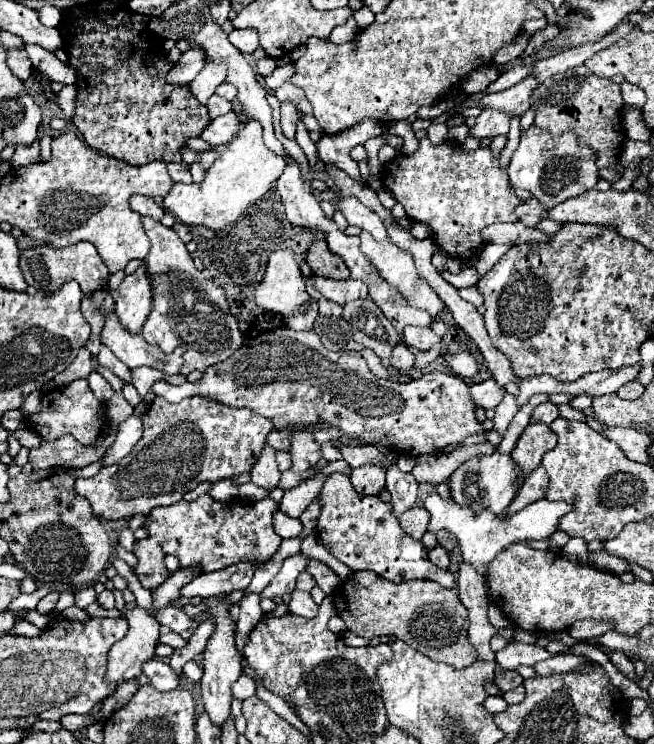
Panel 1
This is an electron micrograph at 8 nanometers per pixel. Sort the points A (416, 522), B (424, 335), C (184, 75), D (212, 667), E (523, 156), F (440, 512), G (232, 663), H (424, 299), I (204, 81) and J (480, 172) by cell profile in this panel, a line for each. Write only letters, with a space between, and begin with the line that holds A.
A
B
C
D G
E
F
H
I
J

